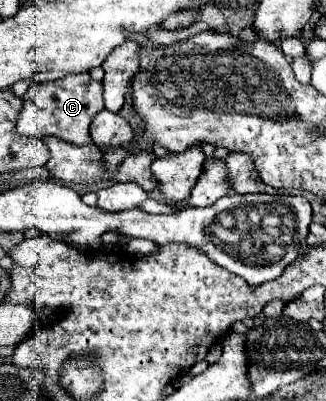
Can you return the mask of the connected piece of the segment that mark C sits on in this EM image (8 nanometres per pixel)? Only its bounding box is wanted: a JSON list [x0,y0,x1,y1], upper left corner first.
[17,73,103,145]

